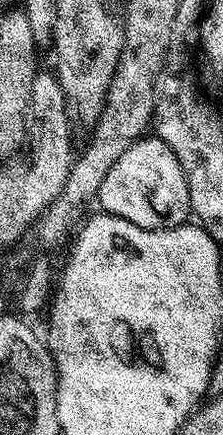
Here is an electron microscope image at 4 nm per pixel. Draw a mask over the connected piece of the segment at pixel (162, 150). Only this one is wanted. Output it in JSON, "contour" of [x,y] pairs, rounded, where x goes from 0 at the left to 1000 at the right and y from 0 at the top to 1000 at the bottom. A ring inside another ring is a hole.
{"contour":[[[700,308],[641,310],[466,400],[430,462],[462,490],[534,497],[632,524],[735,529],[785,524],[857,503],[843,418],[789,354]]]}

